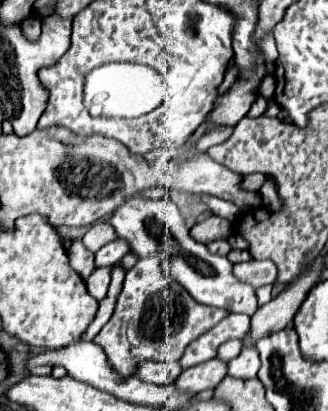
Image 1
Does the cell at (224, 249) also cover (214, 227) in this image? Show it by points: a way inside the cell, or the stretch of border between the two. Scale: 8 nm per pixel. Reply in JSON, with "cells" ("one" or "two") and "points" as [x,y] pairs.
{"cells":"two","points":[[207,246],[208,243],[211,243],[212,241],[217,241],[219,238],[224,238],[228,240]]}

